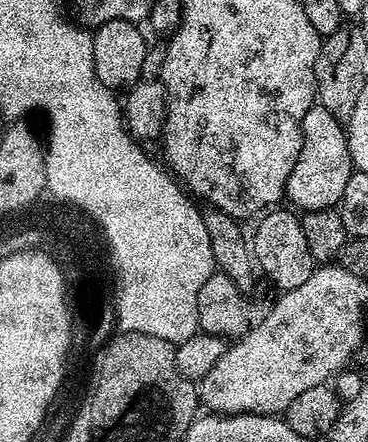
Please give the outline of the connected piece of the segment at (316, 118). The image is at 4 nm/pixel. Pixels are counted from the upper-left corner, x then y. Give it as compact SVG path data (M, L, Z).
M312 104L303 119L303 145L293 166L293 174L289 174L286 199L291 199L296 209L303 208L304 213L316 212L322 208L334 209L341 194L345 194L345 182L349 182L352 171L344 125L333 118L333 114L329 114L329 110L325 110L322 104Z

